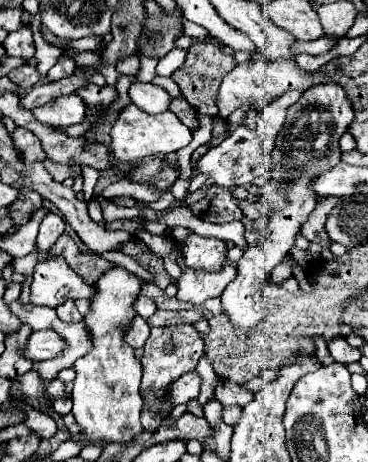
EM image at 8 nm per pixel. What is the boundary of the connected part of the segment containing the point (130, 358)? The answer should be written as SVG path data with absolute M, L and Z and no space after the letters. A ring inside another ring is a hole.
M110 267L94 283L94 297L90 297L90 311L84 315L84 323L90 329L92 349L74 363L76 381L72 389L72 415L82 427L80 437L84 439L104 439L108 443L130 443L138 433L142 433L140 411L140 361L134 357L134 349L124 341L130 321L136 317L134 301L142 289L142 279L124 267Z

